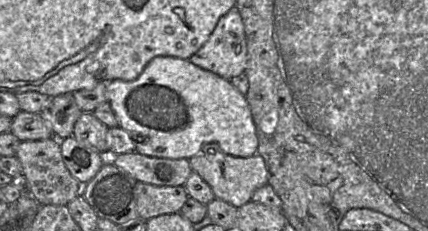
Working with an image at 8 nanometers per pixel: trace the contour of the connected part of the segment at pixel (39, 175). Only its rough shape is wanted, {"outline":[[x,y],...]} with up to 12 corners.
{"outline":[[57,138],[21,141],[16,157],[40,205],[82,194]]}

